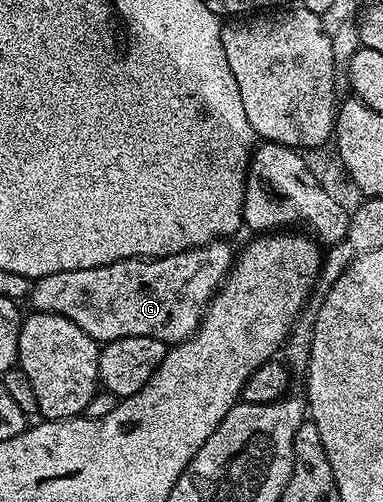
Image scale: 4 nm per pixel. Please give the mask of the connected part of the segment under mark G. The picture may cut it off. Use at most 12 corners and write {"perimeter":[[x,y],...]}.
{"perimeter":[[218,240],[55,272],[38,314],[98,344],[186,342],[233,267]]}

